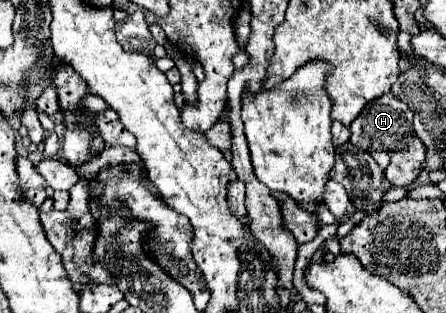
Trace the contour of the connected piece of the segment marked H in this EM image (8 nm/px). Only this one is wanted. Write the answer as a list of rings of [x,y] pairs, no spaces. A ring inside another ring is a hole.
[[[392,94],[380,96],[378,100],[372,100],[366,104],[366,108],[360,112],[360,116],[350,124],[350,142],[354,142],[358,148],[366,150],[384,150],[390,156],[390,166],[386,178],[394,186],[406,186],[410,184],[422,168],[422,162],[426,158],[426,146],[416,136],[412,124],[412,110],[404,110],[404,102],[396,100]]]

